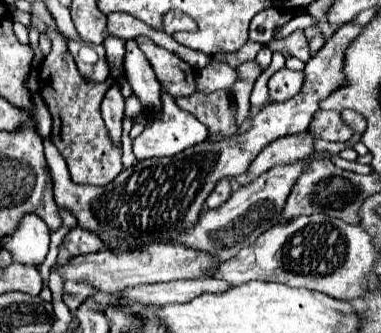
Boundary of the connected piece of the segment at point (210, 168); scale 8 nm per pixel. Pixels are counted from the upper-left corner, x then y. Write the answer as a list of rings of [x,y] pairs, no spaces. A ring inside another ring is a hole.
[[[354,24],[340,26],[324,42],[318,54],[314,54],[308,60],[304,68],[306,78],[302,90],[286,102],[266,104],[264,110],[252,118],[252,126],[248,130],[232,138],[222,140],[208,138],[172,158],[142,160],[122,170],[108,186],[74,184],[70,180],[70,172],[62,154],[46,138],[44,152],[54,180],[54,200],[58,202],[58,206],[62,206],[64,210],[72,212],[78,218],[78,226],[98,234],[98,238],[106,242],[106,248],[114,252],[134,250],[136,246],[146,246],[150,242],[170,242],[170,238],[174,238],[174,234],[180,234],[182,228],[186,230],[186,226],[194,226],[194,222],[198,222],[198,214],[202,212],[202,206],[210,196],[210,190],[214,190],[214,186],[222,178],[236,178],[238,174],[246,174],[252,160],[264,146],[268,146],[280,136],[296,134],[308,128],[314,112],[318,110],[318,100],[326,98],[334,88],[346,84],[342,74],[344,52],[360,30],[362,28]]]

